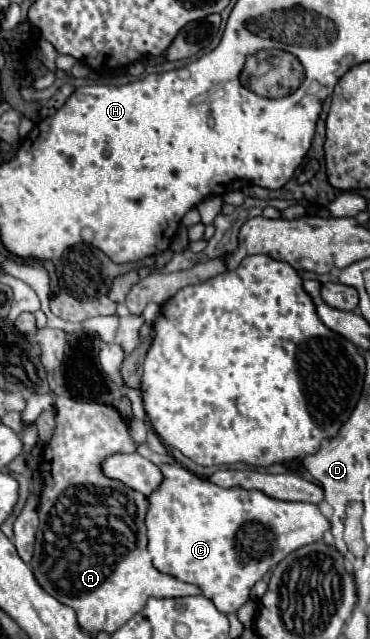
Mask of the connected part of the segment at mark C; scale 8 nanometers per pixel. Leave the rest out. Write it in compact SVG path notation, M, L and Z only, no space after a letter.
M181 464L161 466L163 484L149 496L147 512L147 538L149 554L157 570L173 574L183 582L195 584L207 598L213 600L219 612L233 614L247 600L253 584L265 576L275 564L279 564L293 550L313 544L329 530L329 520L319 512L315 504L307 502L283 502L275 500L259 490L221 488L209 480L203 480L183 468Z

